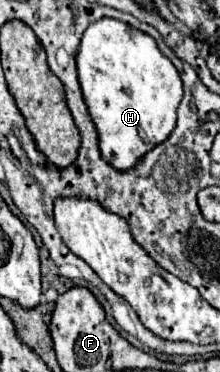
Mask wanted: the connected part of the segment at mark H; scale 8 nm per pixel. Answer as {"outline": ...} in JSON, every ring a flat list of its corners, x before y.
{"outline":[[113,18,89,24,77,52,77,74,99,136,101,156,113,168,121,172,135,168,149,150,173,132,183,84,177,68,161,54,151,36]]}

